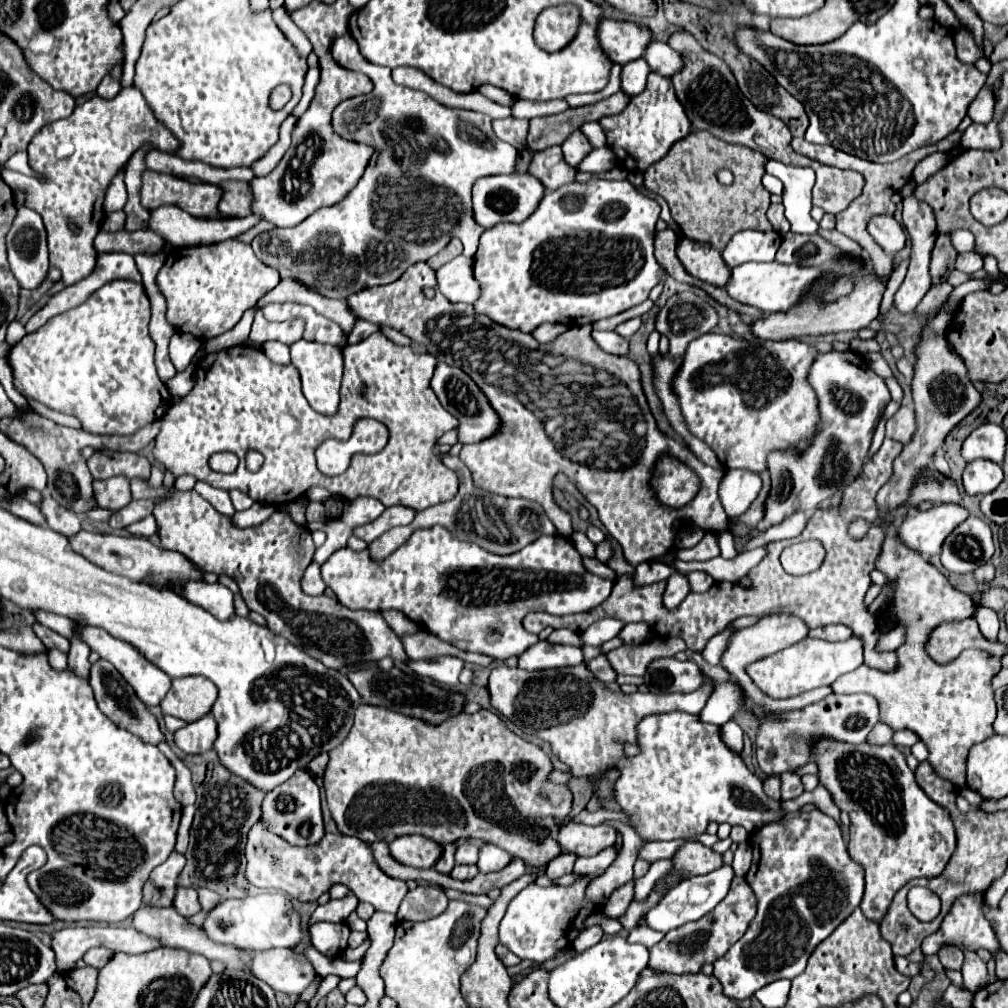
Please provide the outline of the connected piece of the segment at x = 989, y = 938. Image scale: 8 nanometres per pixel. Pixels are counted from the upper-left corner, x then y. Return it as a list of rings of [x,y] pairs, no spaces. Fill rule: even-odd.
[[[967,894],[959,897],[944,917],[940,929],[922,941],[921,950],[924,956],[930,956],[930,954],[936,954],[946,944],[958,946],[960,950],[978,950],[978,948],[988,948],[992,952],[998,950],[1000,944],[990,928],[990,922],[986,920],[986,916],[982,916],[982,896],[980,894]]]

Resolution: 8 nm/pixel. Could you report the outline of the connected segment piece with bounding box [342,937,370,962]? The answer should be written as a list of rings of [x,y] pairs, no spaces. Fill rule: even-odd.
[[[367,937],[364,943],[361,944],[359,947],[355,949],[347,947],[346,950],[344,950],[343,952],[342,958],[350,962],[359,960],[364,955],[369,946],[370,946],[370,940]]]

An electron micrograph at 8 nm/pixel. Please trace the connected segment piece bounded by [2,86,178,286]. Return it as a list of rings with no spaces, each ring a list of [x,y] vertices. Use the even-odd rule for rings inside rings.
[[[130,86],[122,88],[112,100],[86,100],[74,108],[70,118],[48,124],[38,132],[38,136],[34,136],[28,146],[28,164],[46,176],[46,184],[36,184],[36,178],[18,172],[2,172],[2,178],[10,188],[26,190],[26,206],[42,216],[48,230],[50,266],[62,270],[66,286],[86,278],[94,270],[98,252],[92,242],[98,234],[100,220],[105,218],[104,194],[118,170],[144,142],[152,142],[156,148],[166,152],[178,150],[178,140],[158,124],[142,92]],[[68,222],[78,224],[80,234],[74,234],[68,228]]]

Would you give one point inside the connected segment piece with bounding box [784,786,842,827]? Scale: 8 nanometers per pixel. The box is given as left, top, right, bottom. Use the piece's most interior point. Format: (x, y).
(820, 797)

